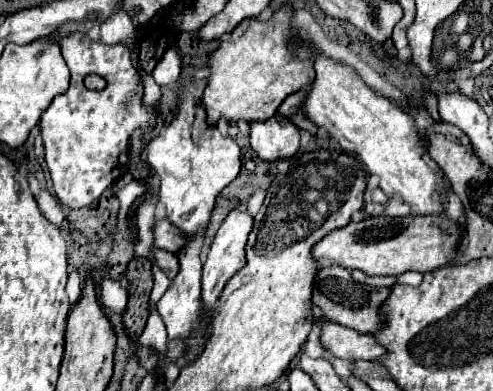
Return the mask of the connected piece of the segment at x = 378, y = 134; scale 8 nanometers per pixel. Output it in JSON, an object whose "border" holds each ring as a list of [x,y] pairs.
{"border":[[[322,51],[316,57],[316,79],[304,99],[304,111],[312,123],[324,127],[340,147],[358,155],[364,169],[380,177],[380,189],[392,197],[400,195],[414,215],[442,213],[442,205],[432,199],[434,191],[442,191],[442,177],[436,175],[422,159],[426,153],[424,135],[416,129],[414,119],[394,105],[390,99],[376,95],[362,77],[346,65],[328,59]]]}

